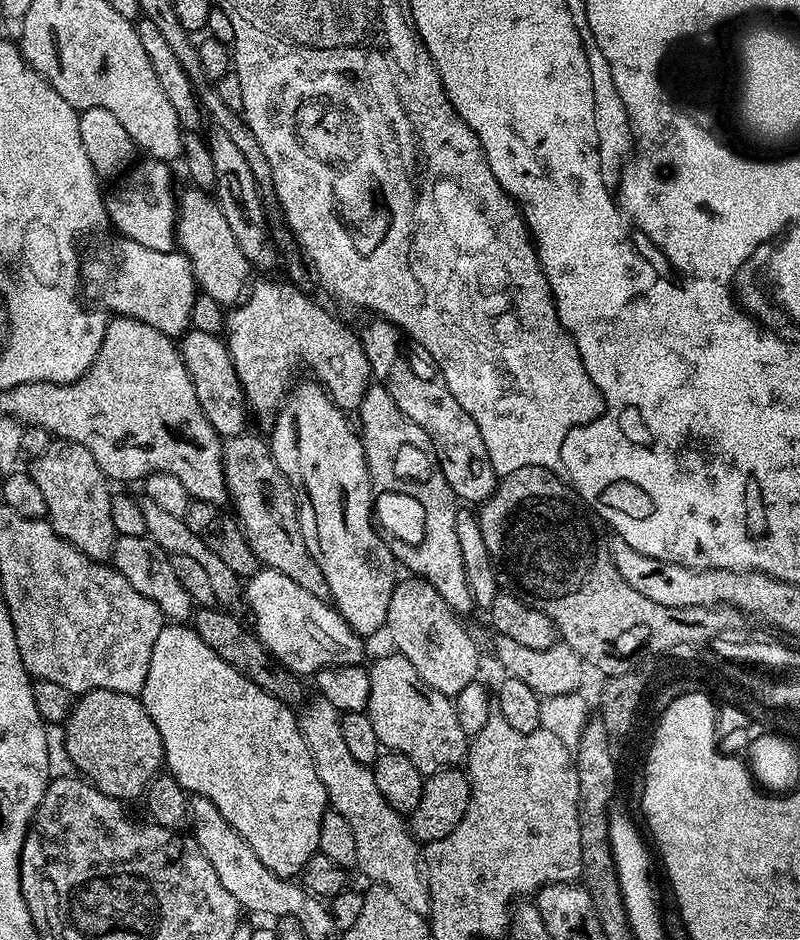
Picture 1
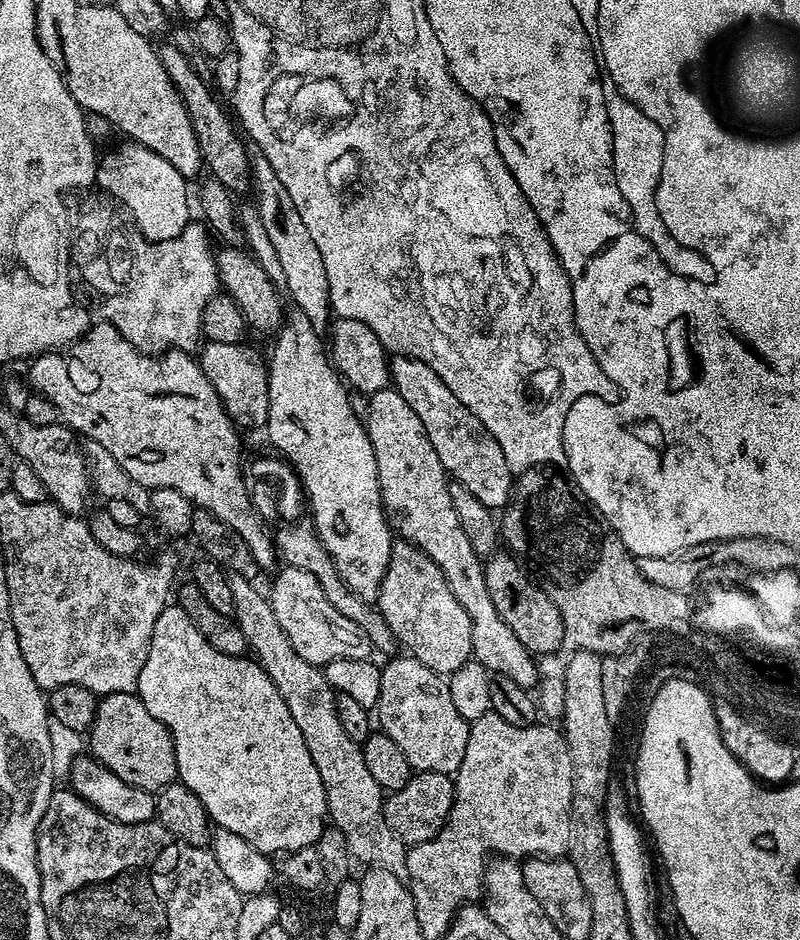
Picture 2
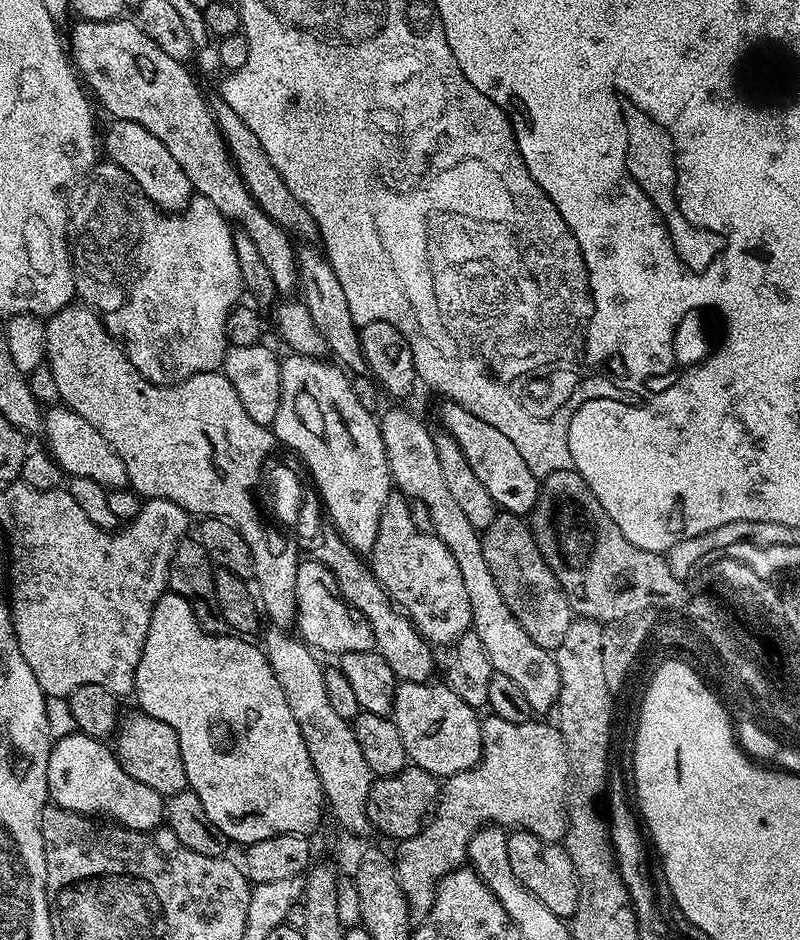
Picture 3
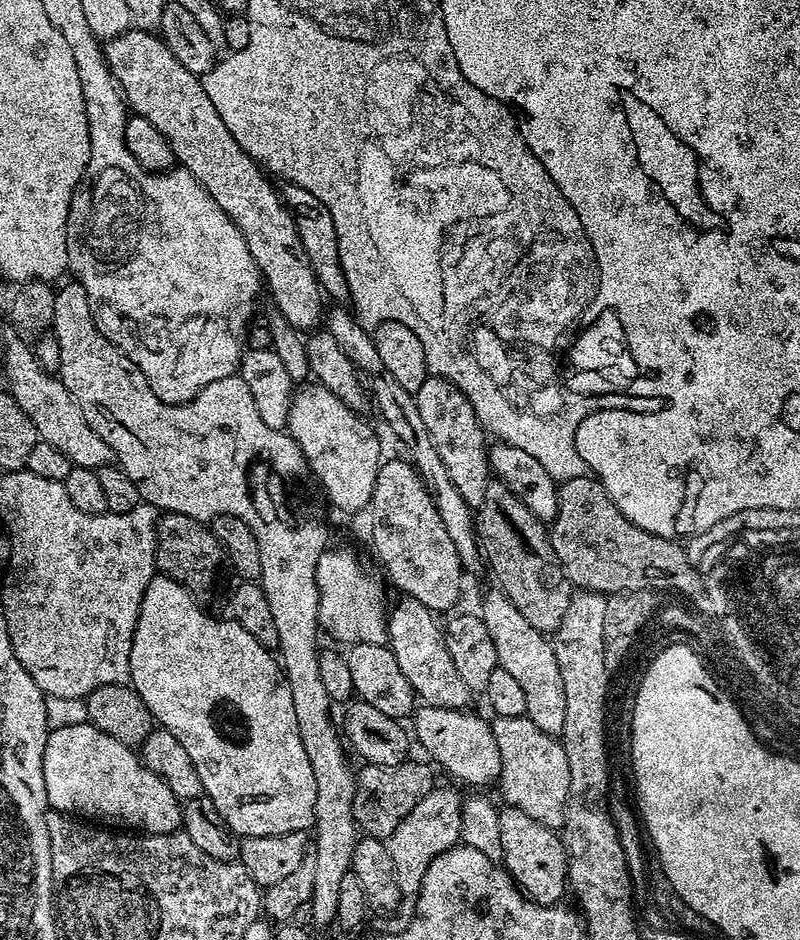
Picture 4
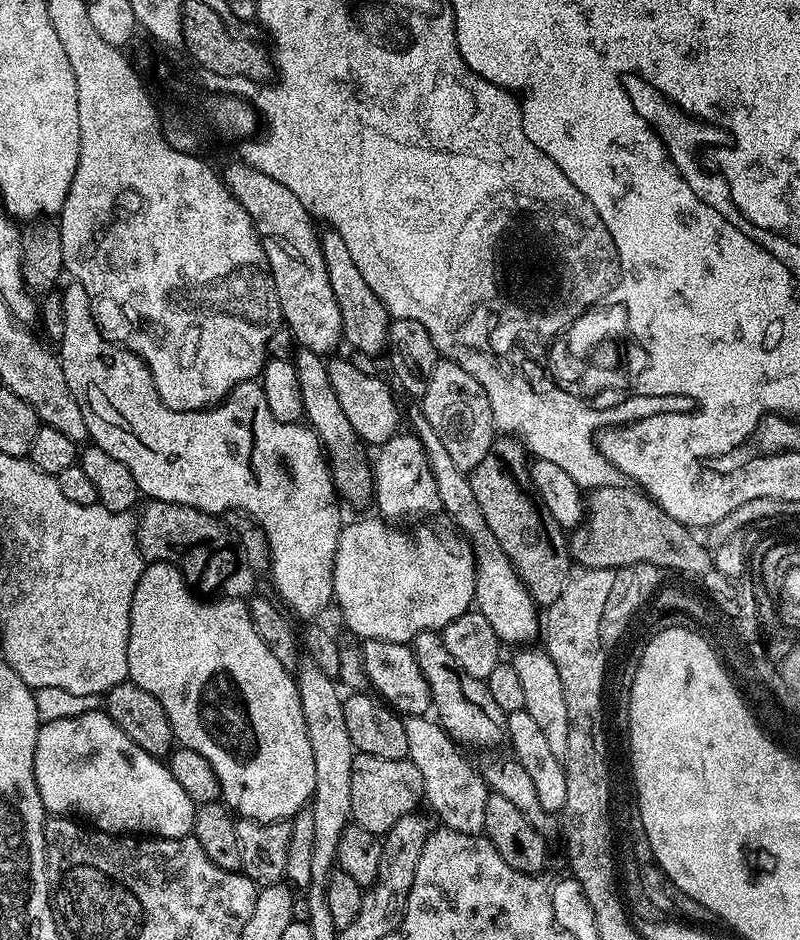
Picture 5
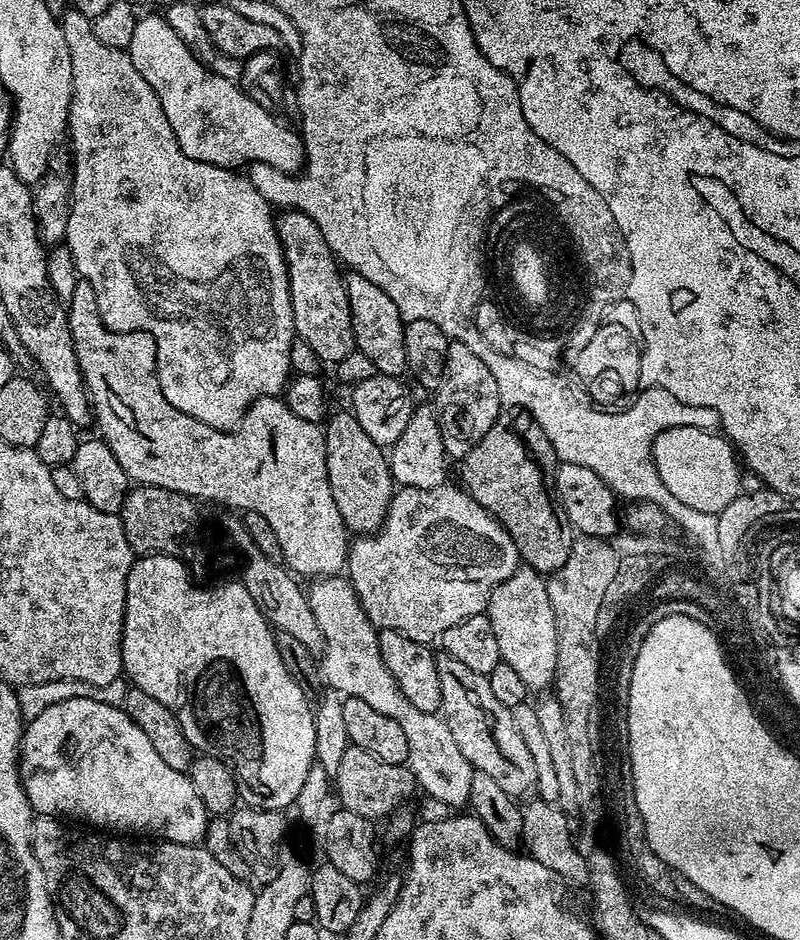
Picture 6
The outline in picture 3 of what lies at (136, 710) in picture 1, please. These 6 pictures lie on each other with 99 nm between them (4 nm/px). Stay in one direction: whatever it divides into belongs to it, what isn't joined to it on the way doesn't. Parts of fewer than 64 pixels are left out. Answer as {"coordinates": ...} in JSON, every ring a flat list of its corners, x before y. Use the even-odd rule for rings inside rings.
{"coordinates":[[125,715,115,733,116,761,126,770,126,774,130,774,130,778,138,778,142,786,150,786,150,790,165,798,187,789,186,766,182,762,182,746,178,746,178,734,174,734,166,722,158,722,158,718,135,715]]}

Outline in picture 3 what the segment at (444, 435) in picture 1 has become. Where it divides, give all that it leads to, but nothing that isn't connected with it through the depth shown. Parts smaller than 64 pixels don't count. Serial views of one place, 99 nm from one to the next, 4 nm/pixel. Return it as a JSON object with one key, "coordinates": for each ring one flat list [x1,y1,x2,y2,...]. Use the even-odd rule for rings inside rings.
{"coordinates":[[445,399,443,403,439,427,452,436,454,442,458,442,462,454,466,454,466,462,470,462,470,470,474,470,474,478,486,486,497,509,527,517,540,493,540,480,532,473,530,466,526,466,514,442,510,442,510,438,506,438,506,434,502,434,495,426,490,426,490,422,482,422,482,418,470,414,470,410,461,404,450,399]]}

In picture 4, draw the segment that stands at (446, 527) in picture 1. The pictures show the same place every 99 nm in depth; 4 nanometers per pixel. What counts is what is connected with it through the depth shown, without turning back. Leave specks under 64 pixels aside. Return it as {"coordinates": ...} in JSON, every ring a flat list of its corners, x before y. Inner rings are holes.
{"coordinates":[[491,590,484,596,478,608,482,622,486,622,486,630,490,630,490,638,494,642,496,663,502,670,507,670,519,683,526,697,526,715,542,734,563,737,566,726,566,690,562,686,562,670,558,670,558,658,552,649,552,641,543,632,539,632,509,602,504,593]]}

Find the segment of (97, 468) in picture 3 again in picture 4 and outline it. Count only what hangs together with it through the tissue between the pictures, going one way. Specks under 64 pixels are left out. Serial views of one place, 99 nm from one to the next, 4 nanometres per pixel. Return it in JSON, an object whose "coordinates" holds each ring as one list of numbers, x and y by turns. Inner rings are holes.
{"coordinates":[[11,338,4,344,4,376,8,379,7,391,11,392,18,406,26,410,26,418,34,422,34,430,39,439,50,442,54,450,66,454,77,468,100,468,103,464,113,463,114,457,110,446,86,422,86,414,78,402,66,390,59,375,52,375,42,368,35,357,29,341]]}

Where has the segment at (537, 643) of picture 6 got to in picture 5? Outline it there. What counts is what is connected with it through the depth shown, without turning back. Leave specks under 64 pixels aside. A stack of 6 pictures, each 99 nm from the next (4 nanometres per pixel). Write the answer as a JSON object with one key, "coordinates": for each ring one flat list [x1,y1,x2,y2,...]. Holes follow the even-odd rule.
{"coordinates":[[416,410,410,428,426,450,426,458,430,462,430,470,438,486,438,498,443,515,448,515,456,523,455,531,472,546,472,555,476,558,475,607,486,618,486,622,494,626,494,634,498,634,498,638,505,645,531,645,535,641,532,639,535,636,537,639,542,632,541,613,536,601,524,591,510,558,506,558,502,546,498,546,498,538,490,534,490,526,486,526,486,518,478,506,478,498,474,494,469,473,458,470,458,465,450,458,446,446,442,446,442,438,438,438,438,434,434,434,434,426,426,422,423,411]]}

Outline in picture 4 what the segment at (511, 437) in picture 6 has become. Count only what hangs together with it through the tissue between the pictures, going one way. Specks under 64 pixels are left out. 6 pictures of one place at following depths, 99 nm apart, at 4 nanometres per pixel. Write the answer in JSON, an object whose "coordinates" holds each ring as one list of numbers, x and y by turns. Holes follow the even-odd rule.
{"coordinates":[[493,479,486,486,486,498,482,500,482,506,475,509,474,527,486,568,488,564,496,579,495,587,504,593,504,597,516,607,522,618,526,618,526,622,530,622,530,626,545,634,555,633,562,618,566,618,566,606,570,606,574,586,566,578,562,562,558,562,558,554,554,554,549,525,530,514,530,510,526,510,522,501,501,480]]}

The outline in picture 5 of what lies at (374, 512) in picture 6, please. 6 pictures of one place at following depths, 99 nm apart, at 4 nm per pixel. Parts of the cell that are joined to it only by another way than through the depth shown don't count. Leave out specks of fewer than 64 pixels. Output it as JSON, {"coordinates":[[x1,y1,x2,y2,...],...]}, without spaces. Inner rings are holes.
{"coordinates":[[297,347,291,362,298,374,298,388,302,390,304,420,316,433,316,437,320,440,320,446,326,453,337,493,345,501,347,501,346,499,353,500,356,504,362,503,363,500,371,501,374,496,372,493,372,466,369,457,364,457,363,450,365,451,365,449,362,447,360,437,350,426,350,421,346,419,342,405,334,395,334,386,330,386,328,360,314,354,314,350]]}

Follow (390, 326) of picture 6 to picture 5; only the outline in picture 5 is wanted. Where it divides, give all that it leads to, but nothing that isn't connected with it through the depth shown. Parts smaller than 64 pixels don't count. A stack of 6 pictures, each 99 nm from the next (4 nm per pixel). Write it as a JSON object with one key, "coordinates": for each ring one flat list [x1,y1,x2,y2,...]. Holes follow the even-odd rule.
{"coordinates":[[330,226,320,232,320,245,322,258,326,258,326,274,330,274,330,287,334,290,334,298,338,298,338,310,342,310,342,330,344,331,343,343,349,344,352,352,361,352,375,358,385,355,388,346,388,325,390,317,386,306,366,286,366,278,354,266,354,258,342,234,338,234]]}

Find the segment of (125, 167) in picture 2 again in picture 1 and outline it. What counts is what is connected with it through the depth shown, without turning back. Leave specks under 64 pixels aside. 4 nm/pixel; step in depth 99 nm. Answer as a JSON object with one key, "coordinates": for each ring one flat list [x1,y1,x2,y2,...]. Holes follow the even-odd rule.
{"coordinates":[[151,158,135,163,121,179,122,184,105,197,109,223,119,235,126,236,140,246,168,253,175,249,176,205,172,192,171,168,165,161]]}

